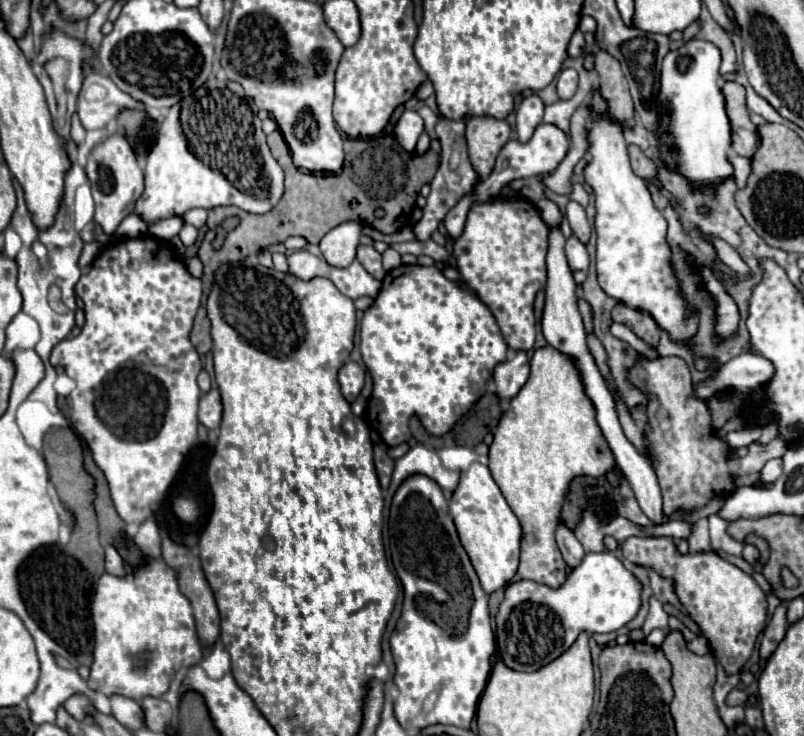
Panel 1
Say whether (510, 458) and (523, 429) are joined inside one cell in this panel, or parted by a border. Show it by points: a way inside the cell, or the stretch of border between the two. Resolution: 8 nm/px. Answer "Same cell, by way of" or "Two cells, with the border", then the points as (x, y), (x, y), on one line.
Same cell, by way of (515, 444)

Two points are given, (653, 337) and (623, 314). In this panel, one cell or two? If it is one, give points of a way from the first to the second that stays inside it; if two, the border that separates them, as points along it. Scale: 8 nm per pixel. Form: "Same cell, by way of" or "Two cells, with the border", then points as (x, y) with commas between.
Same cell, by way of (642, 324)

